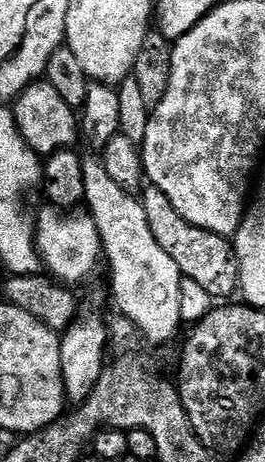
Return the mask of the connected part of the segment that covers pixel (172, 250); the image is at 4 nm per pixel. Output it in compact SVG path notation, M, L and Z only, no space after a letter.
M148 184L142 193L141 202L149 228L165 254L177 263L182 276L205 287L205 291L212 299L234 298L231 296L236 296L239 287L239 264L235 258L234 244L226 237L217 235L213 231L205 231L186 221L155 185Z

